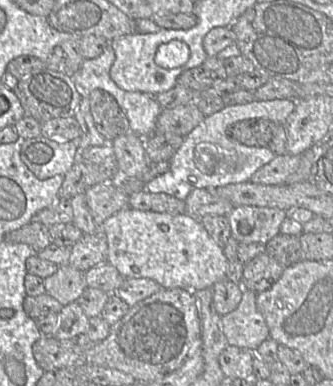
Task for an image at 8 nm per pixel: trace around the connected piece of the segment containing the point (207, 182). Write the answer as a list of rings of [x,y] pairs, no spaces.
[[[294,99],[254,100],[242,105],[226,105],[221,111],[205,117],[195,129],[184,137],[182,145],[169,160],[170,172],[176,179],[189,183],[193,188],[215,189],[229,184],[249,181],[257,170],[272,161],[276,155],[269,147],[248,147],[235,139],[229,138],[227,135],[228,127],[236,122],[252,118],[264,118],[276,123],[285,123],[295,106],[296,100]]]

